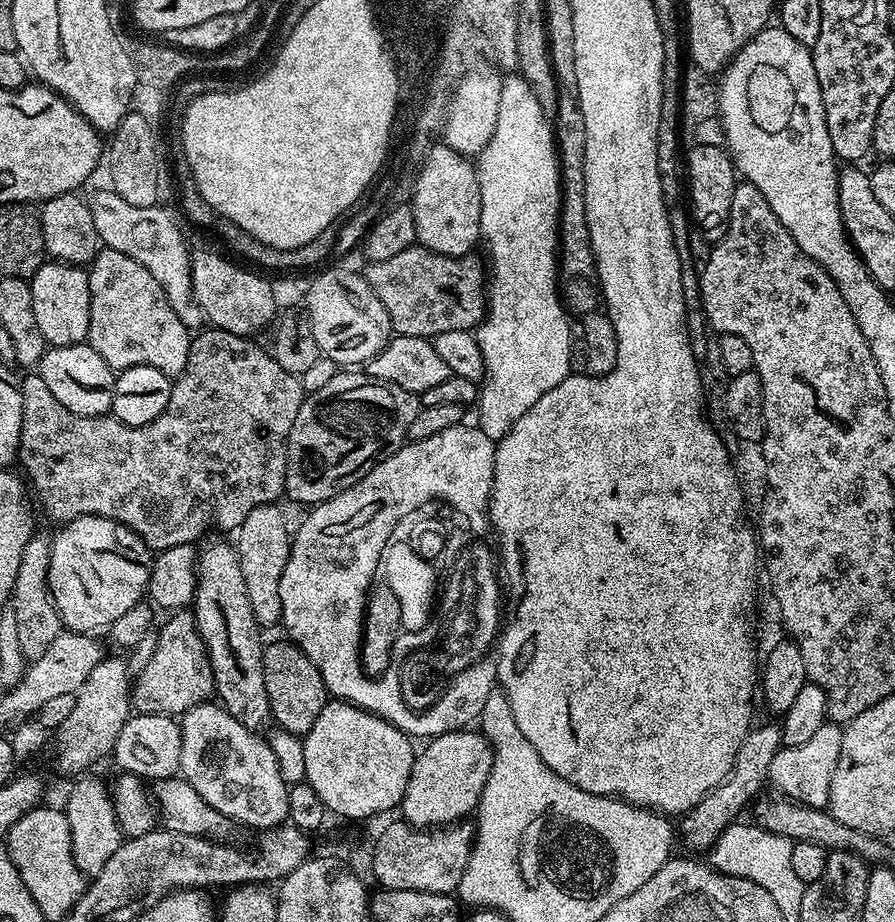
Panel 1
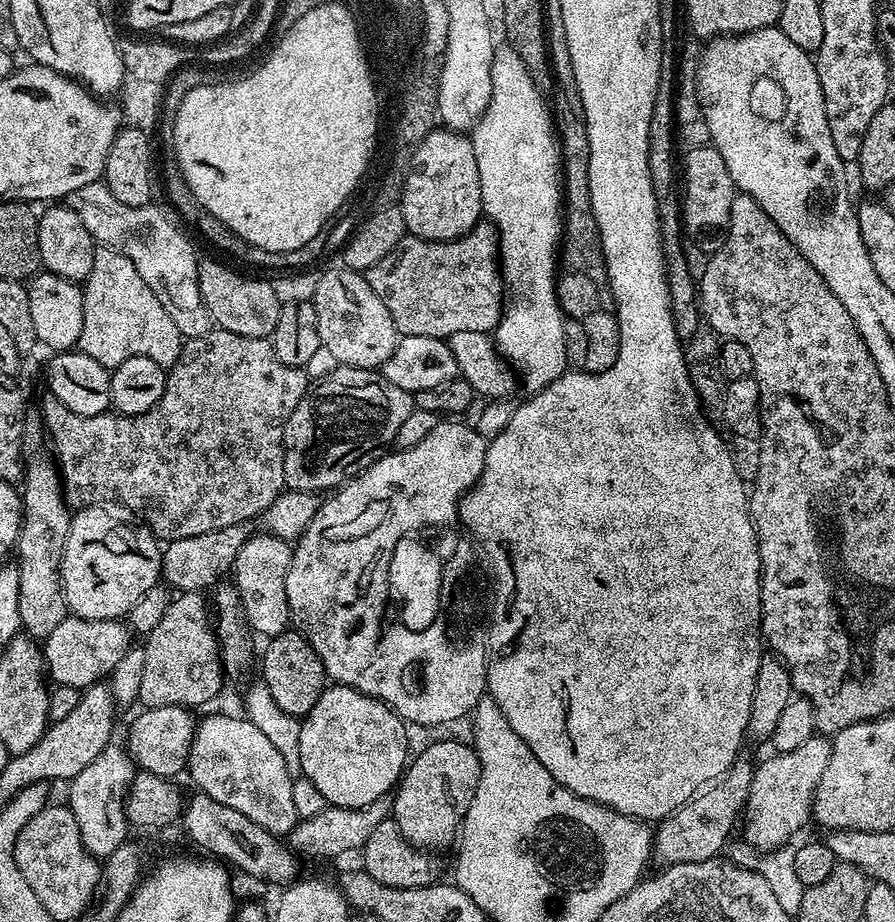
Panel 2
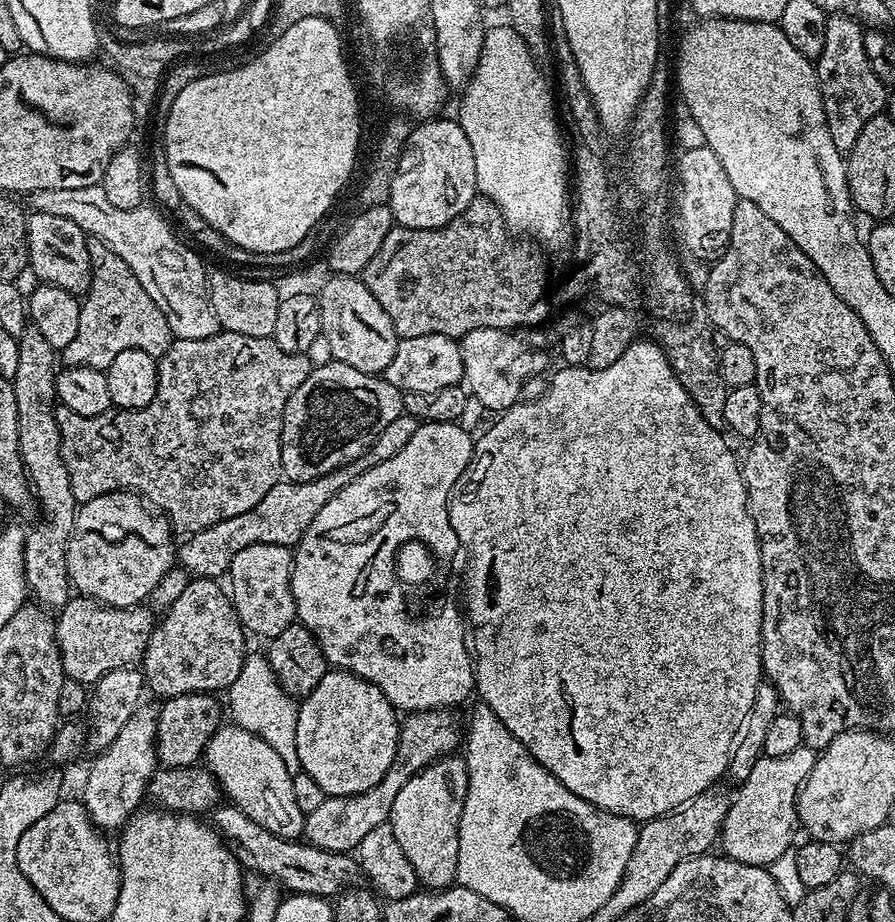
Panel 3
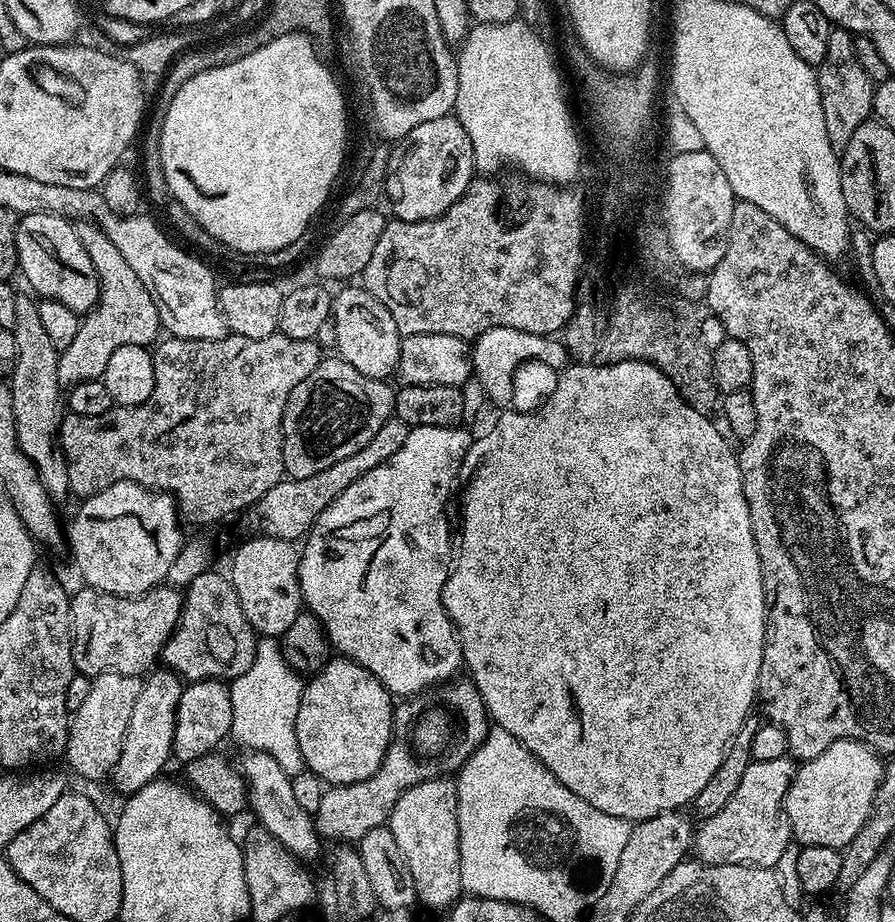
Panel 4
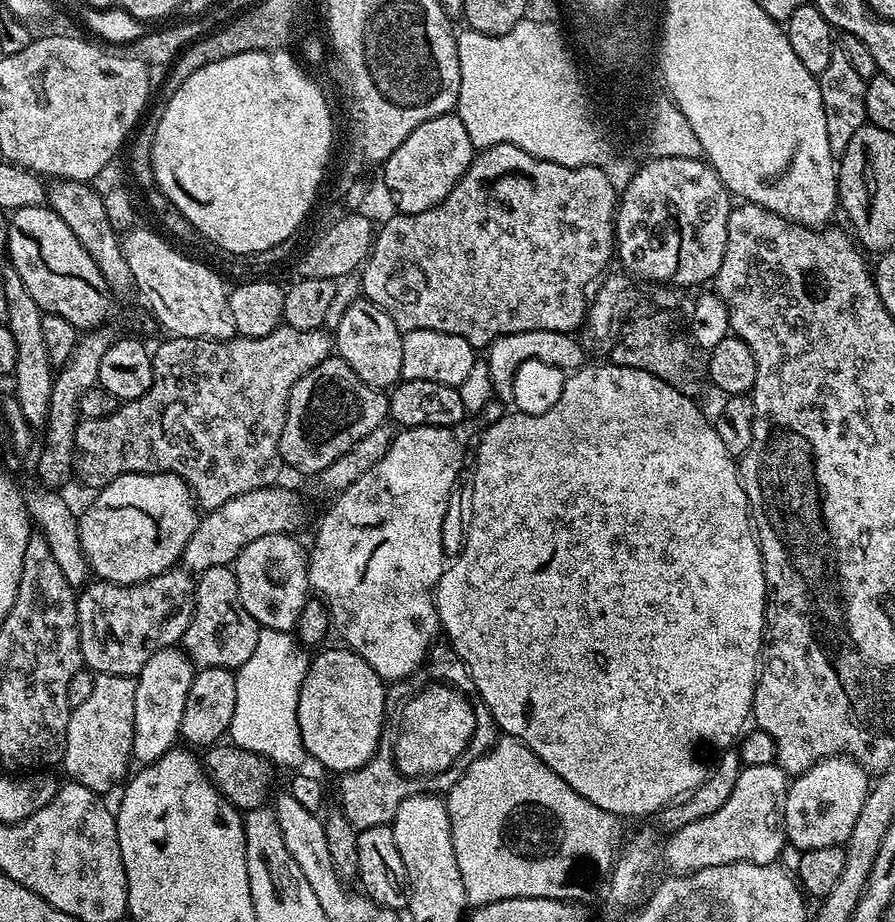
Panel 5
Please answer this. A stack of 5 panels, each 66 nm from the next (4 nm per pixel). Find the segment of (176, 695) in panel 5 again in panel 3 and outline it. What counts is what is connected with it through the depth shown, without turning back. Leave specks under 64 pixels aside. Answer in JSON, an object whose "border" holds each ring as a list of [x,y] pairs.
{"border":[[[149,702],[130,714],[130,722],[122,726],[118,738],[95,757],[96,761],[88,768],[88,777],[84,780],[82,803],[90,814],[92,821],[103,831],[114,832],[123,829],[127,820],[135,815],[145,799],[148,780],[158,767],[156,759],[156,718],[157,705]]]}

